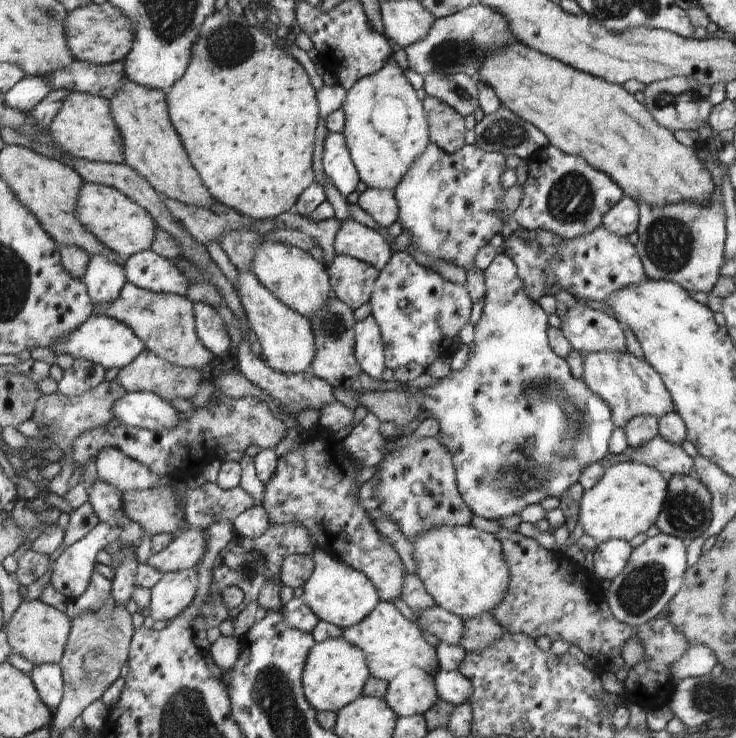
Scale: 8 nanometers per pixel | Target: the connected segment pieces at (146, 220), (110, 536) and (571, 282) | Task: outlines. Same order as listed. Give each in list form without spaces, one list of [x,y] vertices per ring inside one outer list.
[[[85,183],[79,201],[79,214],[90,232],[93,232],[111,249],[119,252],[124,261],[152,249],[160,228],[154,215],[147,208],[133,201],[129,196],[125,196],[125,193],[118,188],[98,183]]]
[[[101,522],[86,538],[57,558],[51,583],[68,598],[80,599],[89,590],[100,550],[118,541],[121,532],[121,528]]]
[[[600,226],[590,235],[577,237],[576,239],[565,239],[559,245],[555,258],[555,275],[557,283],[562,289],[574,297],[593,302],[604,302],[609,297],[626,287],[639,285],[648,279],[645,272],[644,262],[641,260],[637,248],[628,241],[627,236],[615,235],[609,229]]]

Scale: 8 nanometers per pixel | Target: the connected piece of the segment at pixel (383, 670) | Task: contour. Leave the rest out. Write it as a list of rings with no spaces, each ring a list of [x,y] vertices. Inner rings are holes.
[[[381,601],[377,608],[362,622],[343,630],[342,637],[361,648],[368,660],[372,676],[389,683],[400,672],[410,667],[423,668],[430,675],[437,676],[438,660],[434,648],[422,638],[416,622],[408,622],[394,603]]]

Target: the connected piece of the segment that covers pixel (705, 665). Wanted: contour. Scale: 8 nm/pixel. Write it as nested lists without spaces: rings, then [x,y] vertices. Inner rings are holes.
[[[693,645],[674,666],[675,677],[682,680],[688,677],[702,677],[710,674],[718,660],[706,645]]]

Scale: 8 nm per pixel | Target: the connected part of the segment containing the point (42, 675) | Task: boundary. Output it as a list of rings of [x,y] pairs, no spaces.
[[[46,663],[33,669],[30,675],[45,703],[56,710],[65,697],[65,676],[61,664]]]

